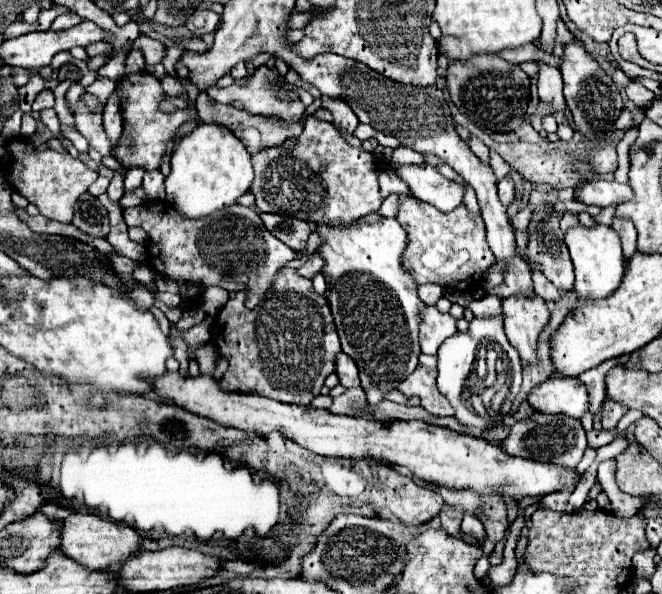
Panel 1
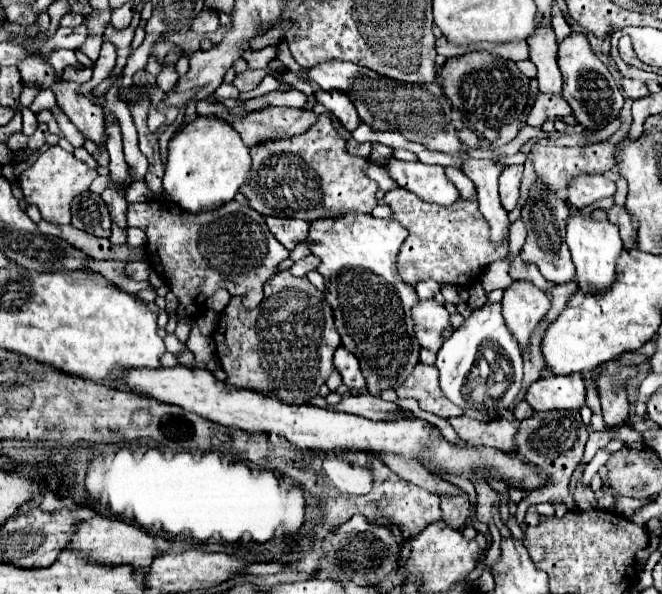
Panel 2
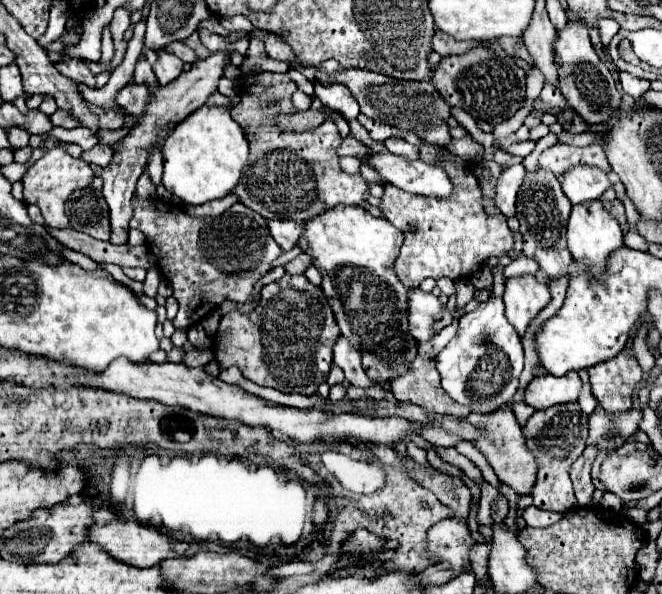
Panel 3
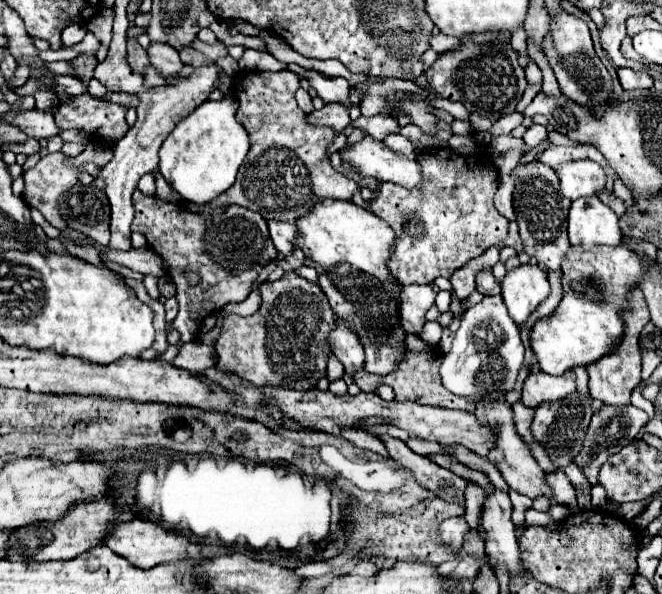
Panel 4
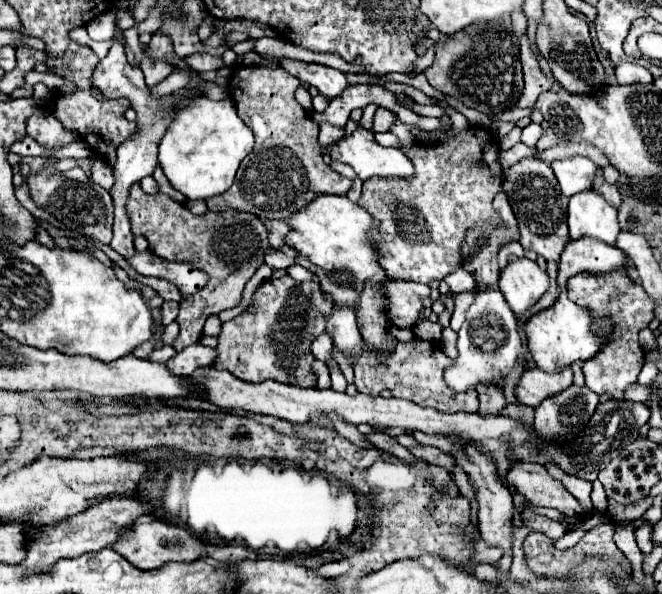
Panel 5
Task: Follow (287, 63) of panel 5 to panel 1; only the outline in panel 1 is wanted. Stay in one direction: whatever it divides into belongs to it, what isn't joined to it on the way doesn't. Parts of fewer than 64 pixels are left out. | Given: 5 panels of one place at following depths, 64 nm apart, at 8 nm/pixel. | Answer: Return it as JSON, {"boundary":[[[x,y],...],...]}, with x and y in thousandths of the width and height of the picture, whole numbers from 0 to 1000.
{"boundary":[[[483,162],[486,165],[486,178],[495,182],[505,192],[508,212],[514,212],[523,222],[535,222],[535,215],[544,209],[538,192],[532,189],[532,182],[526,182],[526,175],[520,175],[517,168],[495,168],[495,162]]]}

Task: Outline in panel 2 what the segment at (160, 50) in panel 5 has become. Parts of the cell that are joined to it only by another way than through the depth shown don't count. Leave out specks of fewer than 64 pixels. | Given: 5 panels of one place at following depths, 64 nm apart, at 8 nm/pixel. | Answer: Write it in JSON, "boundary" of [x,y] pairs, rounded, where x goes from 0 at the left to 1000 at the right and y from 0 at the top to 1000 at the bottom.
{"boundary":[[[245,104],[245,121],[239,125],[239,145],[242,145],[248,155],[260,152],[260,148],[266,145],[266,138],[269,138],[269,125],[266,125],[263,111],[266,111],[266,108]]]}

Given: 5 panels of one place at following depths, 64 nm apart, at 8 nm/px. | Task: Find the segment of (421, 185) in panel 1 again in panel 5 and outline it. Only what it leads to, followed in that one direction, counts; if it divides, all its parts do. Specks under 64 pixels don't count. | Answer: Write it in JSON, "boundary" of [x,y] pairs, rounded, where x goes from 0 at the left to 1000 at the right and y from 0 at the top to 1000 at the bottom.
{"boundary":[[[550,215],[505,239],[498,263],[511,273],[529,276],[544,303],[562,296],[622,296],[622,273],[601,249],[571,246],[565,226]]]}

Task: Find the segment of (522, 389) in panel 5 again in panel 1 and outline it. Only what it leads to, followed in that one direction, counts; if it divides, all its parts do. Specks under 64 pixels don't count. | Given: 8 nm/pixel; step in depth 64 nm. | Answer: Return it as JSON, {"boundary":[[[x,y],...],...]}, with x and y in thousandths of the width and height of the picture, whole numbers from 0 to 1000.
{"boundary":[[[834,633],[804,653],[798,680],[819,697],[855,697],[879,704],[888,694],[888,660],[873,636]]]}

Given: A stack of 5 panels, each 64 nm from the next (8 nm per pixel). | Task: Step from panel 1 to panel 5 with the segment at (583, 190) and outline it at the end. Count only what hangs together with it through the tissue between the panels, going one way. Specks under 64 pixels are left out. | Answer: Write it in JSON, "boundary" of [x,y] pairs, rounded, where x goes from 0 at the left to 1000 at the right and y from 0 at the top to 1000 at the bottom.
{"boundary":[[[882,263],[840,269],[831,279],[834,279],[837,296],[843,300],[843,310],[852,330],[867,330],[870,323],[891,320],[900,286],[903,286],[903,279]]]}

